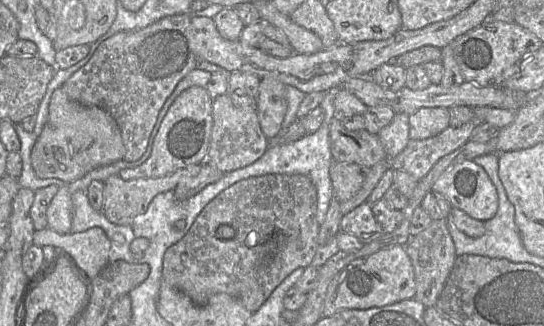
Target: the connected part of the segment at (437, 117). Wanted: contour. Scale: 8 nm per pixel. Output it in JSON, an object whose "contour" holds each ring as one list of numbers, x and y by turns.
{"contour":[[424,107,409,115,409,136,412,140,423,140,441,133,450,125,448,108]]}

